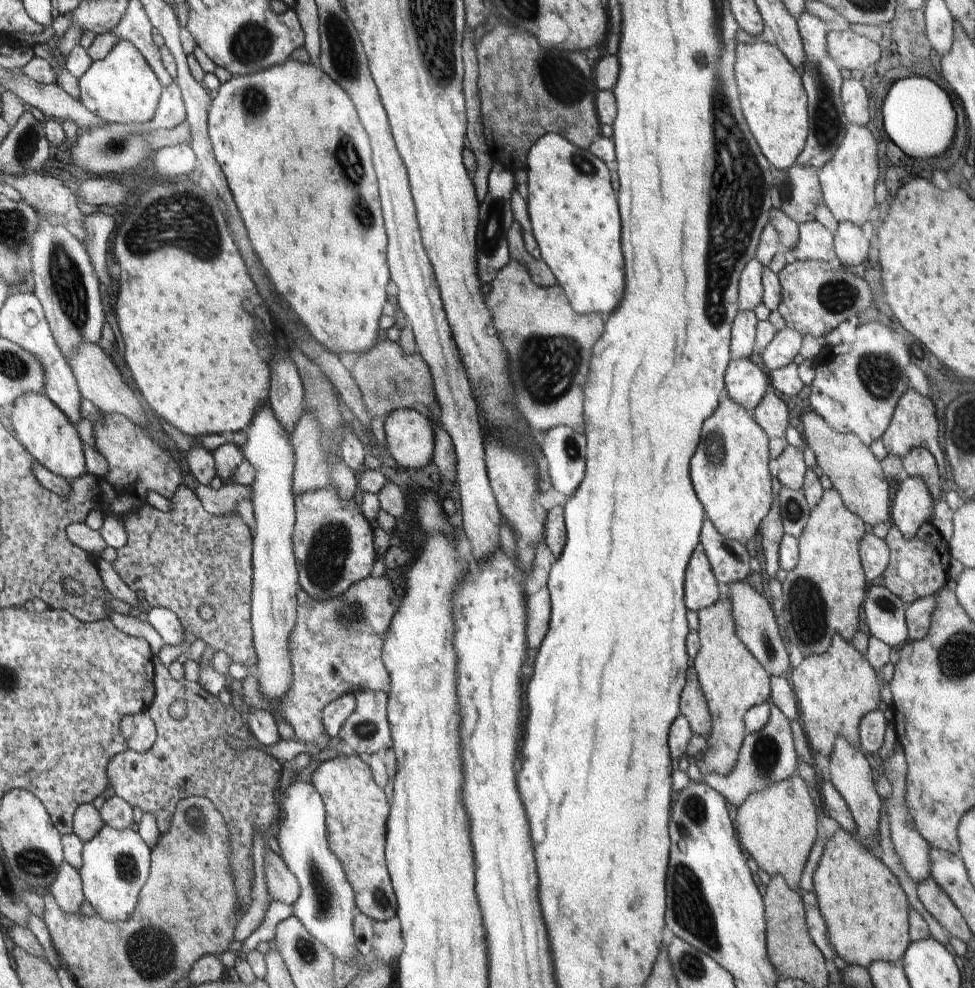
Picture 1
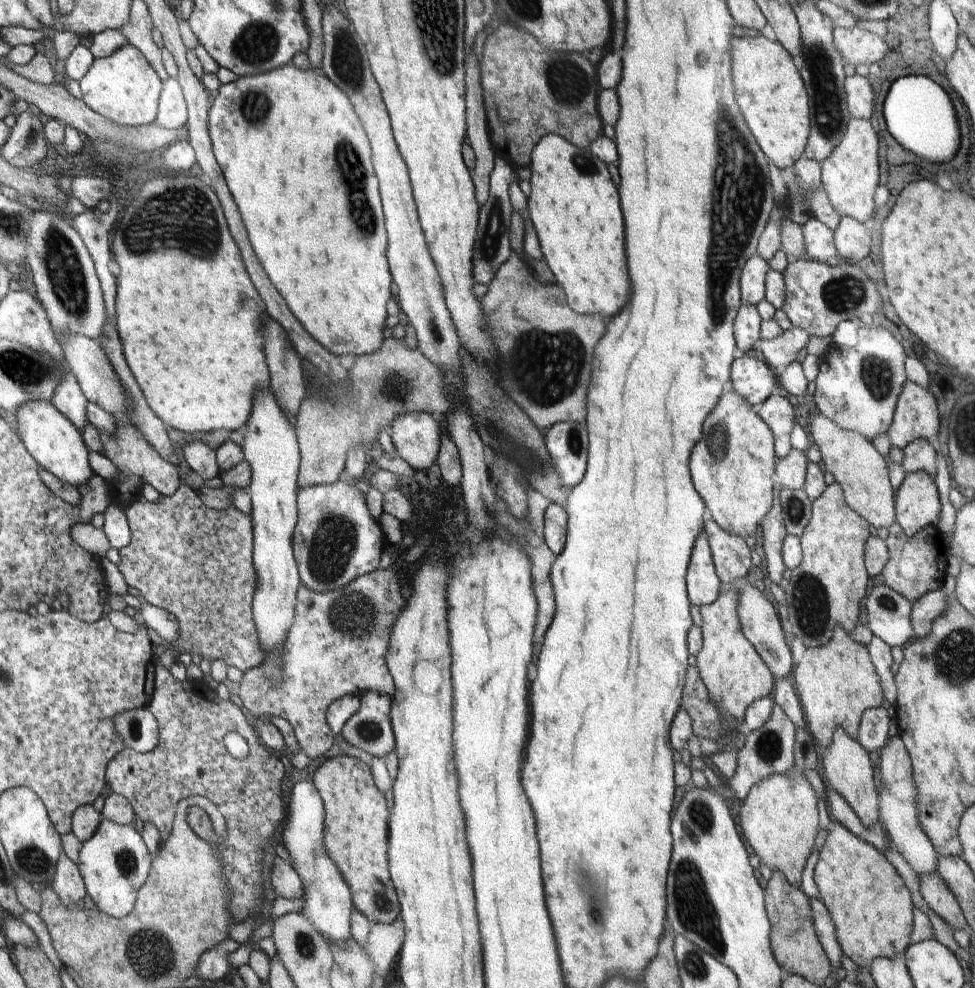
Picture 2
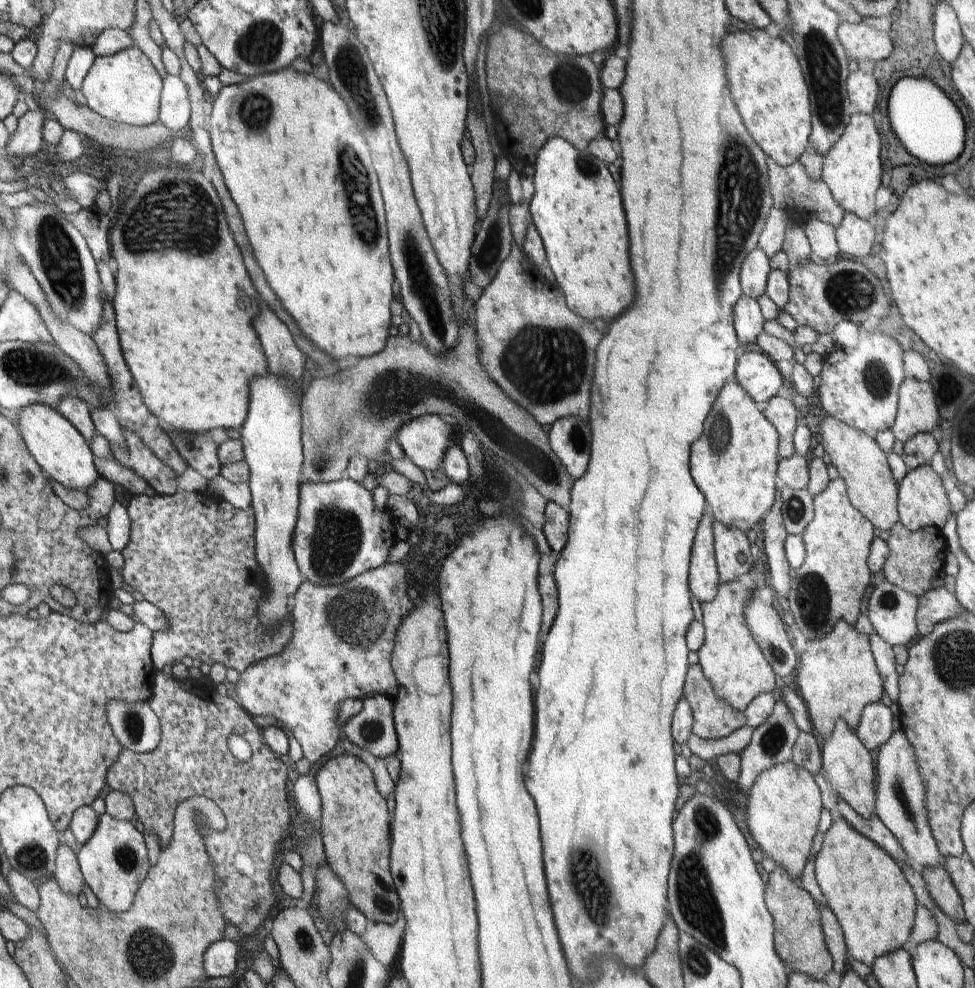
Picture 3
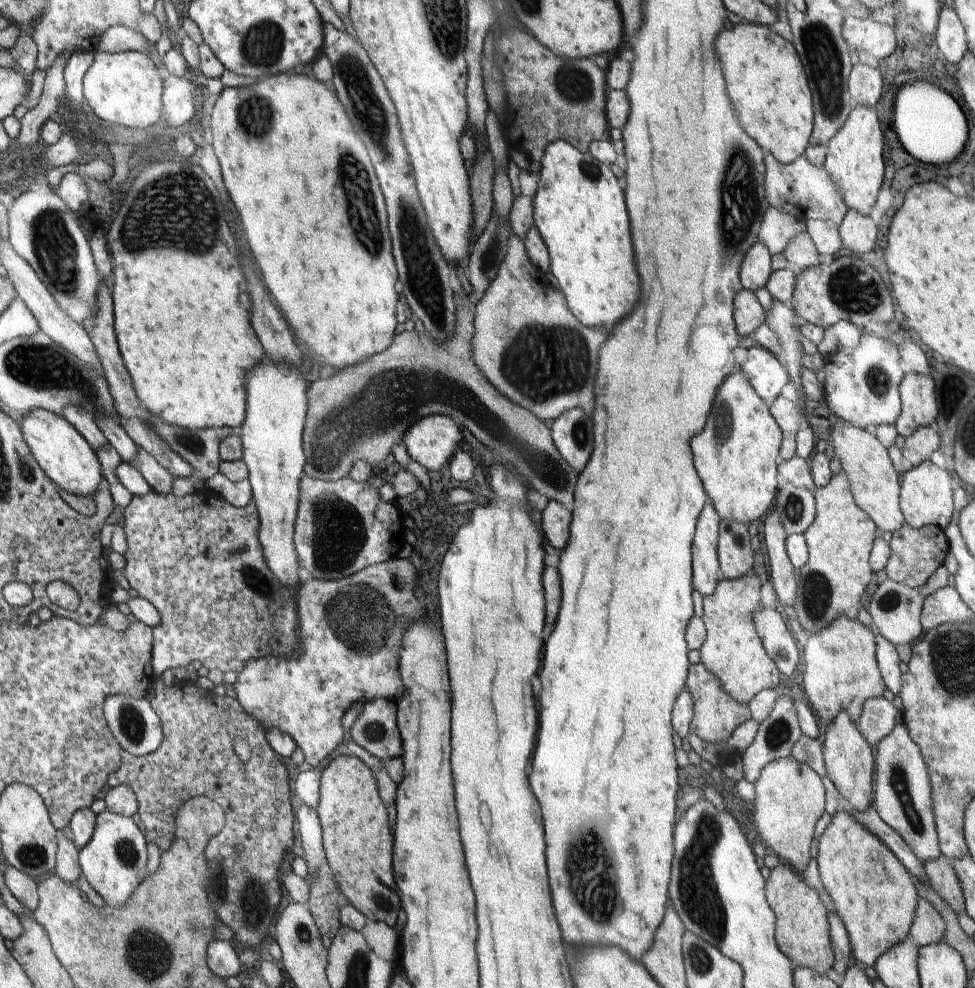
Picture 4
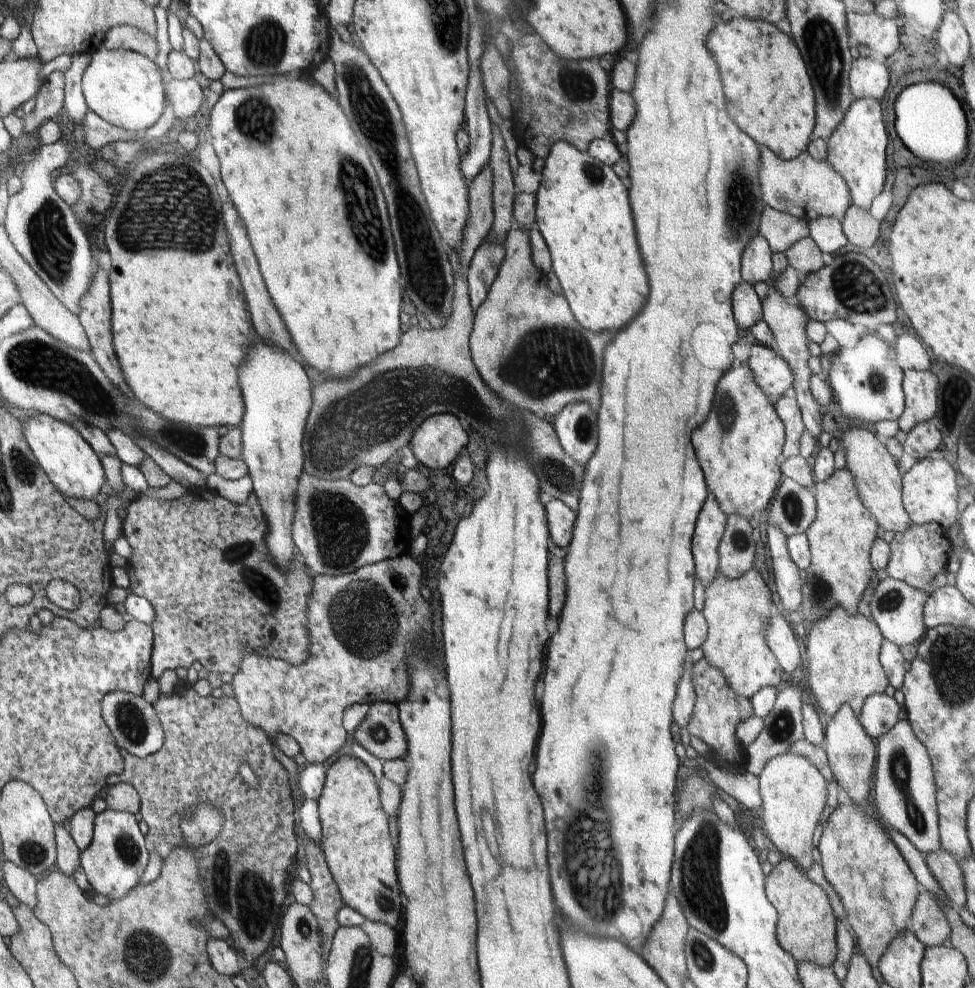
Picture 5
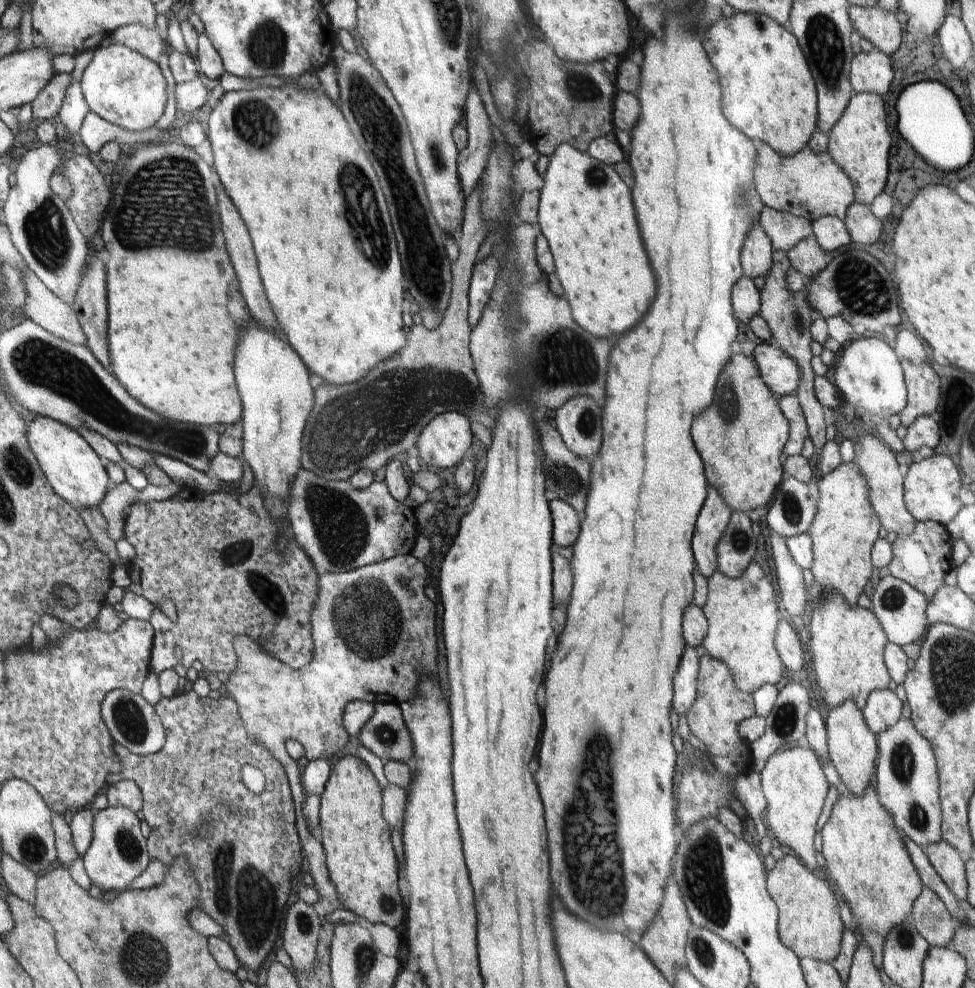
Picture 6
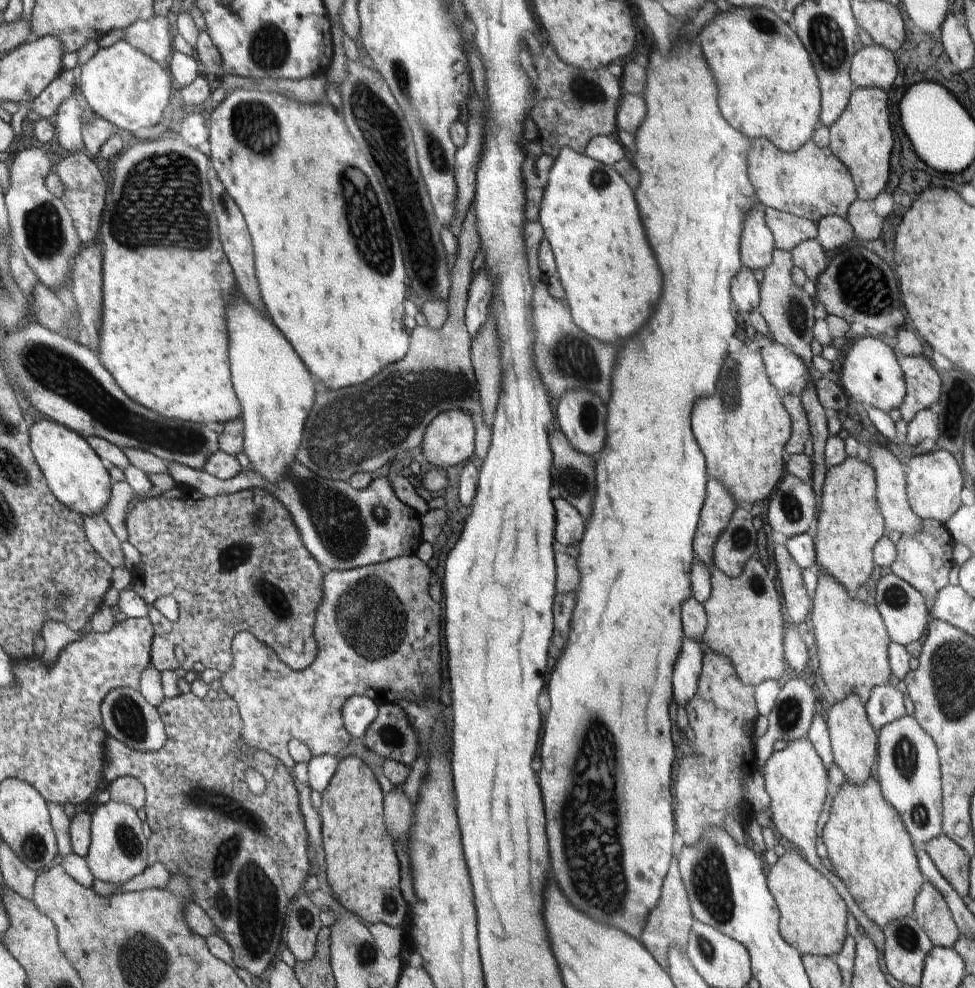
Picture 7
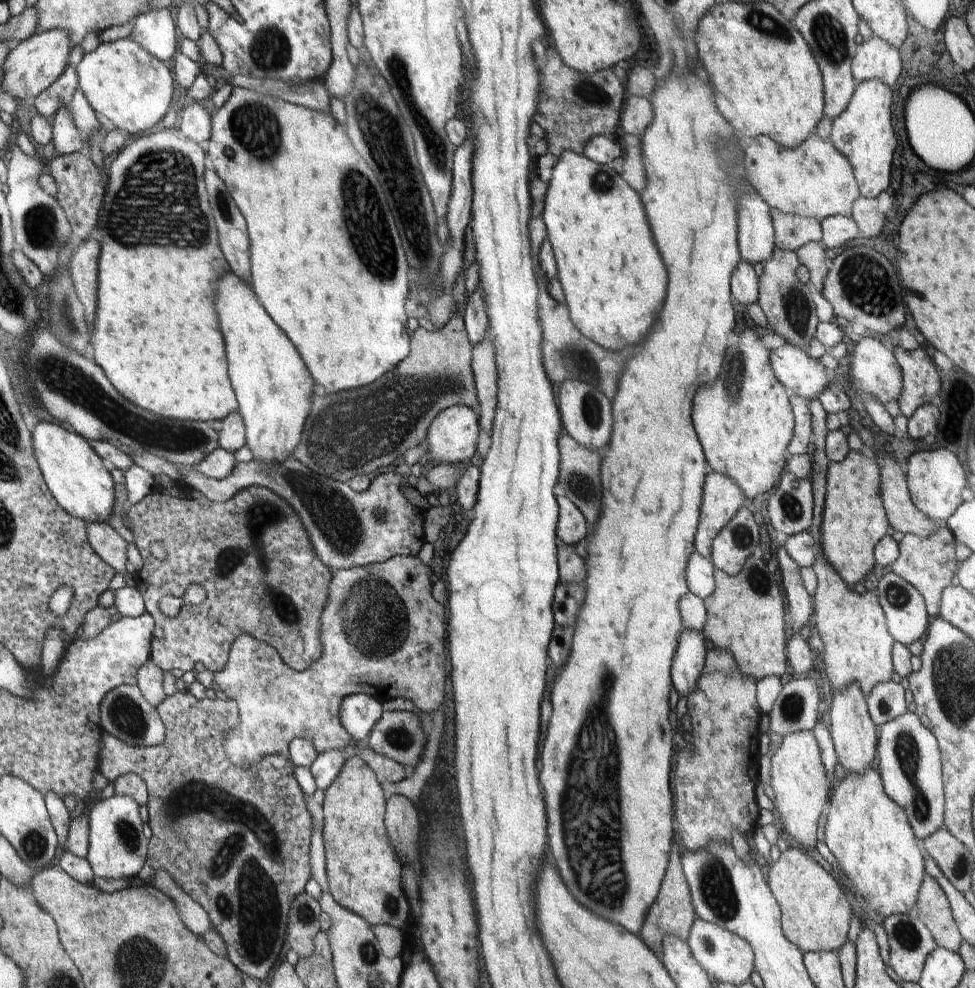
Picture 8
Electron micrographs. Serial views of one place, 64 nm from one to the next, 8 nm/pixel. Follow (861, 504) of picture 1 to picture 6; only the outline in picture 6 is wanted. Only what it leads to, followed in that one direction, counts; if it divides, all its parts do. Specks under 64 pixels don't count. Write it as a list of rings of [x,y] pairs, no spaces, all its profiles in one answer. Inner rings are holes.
[[[859,436],[855,444],[855,466],[857,470],[865,476],[867,488],[869,488],[869,504],[873,506],[873,512],[879,518],[879,524],[885,528],[885,532],[895,532],[897,536],[909,536],[915,528],[913,516],[907,512],[903,504],[903,478],[905,478],[905,468],[901,468],[895,460],[895,454],[885,448],[881,438],[877,436]]]

